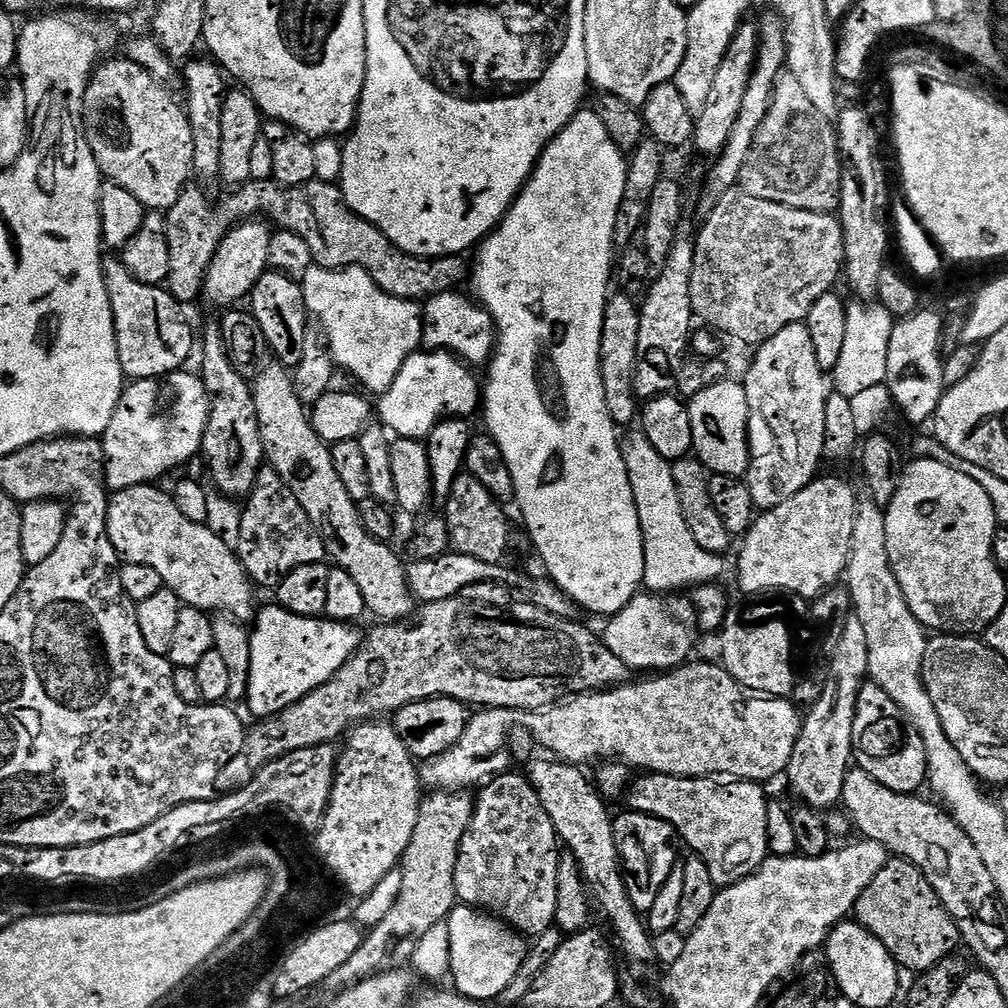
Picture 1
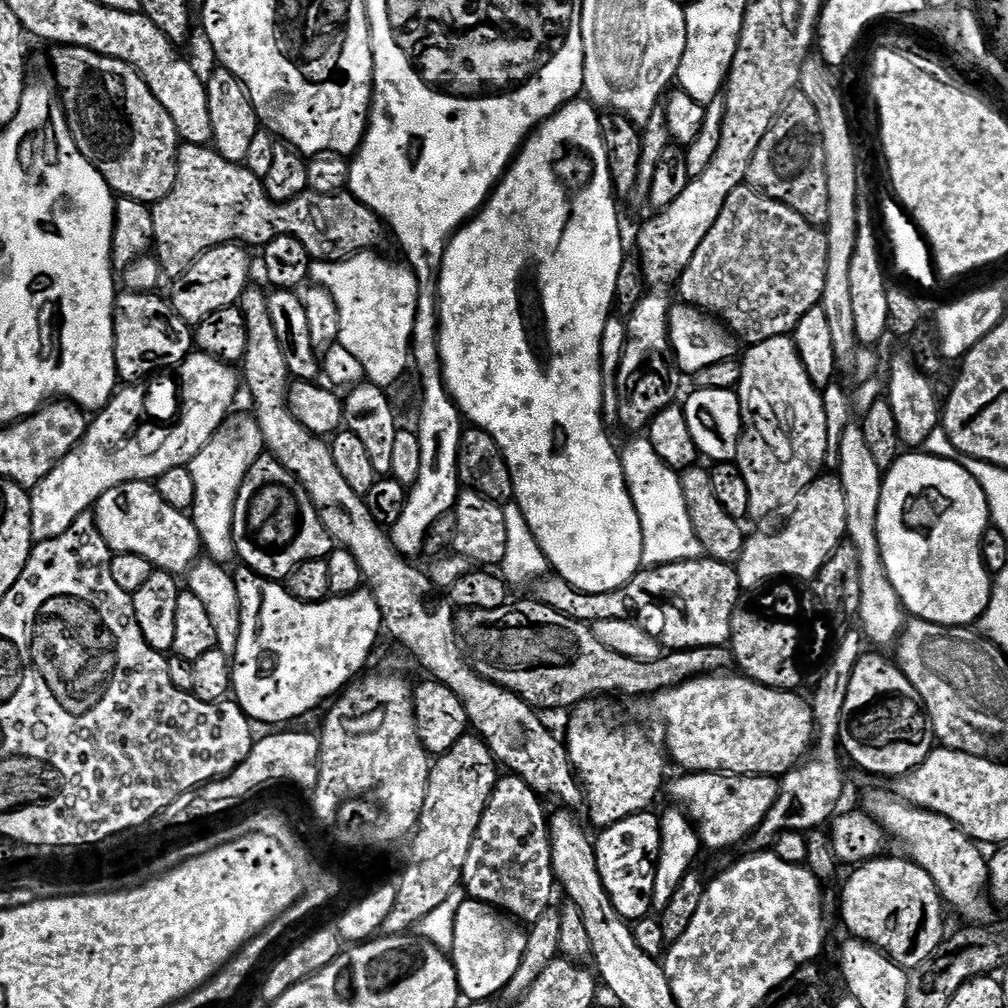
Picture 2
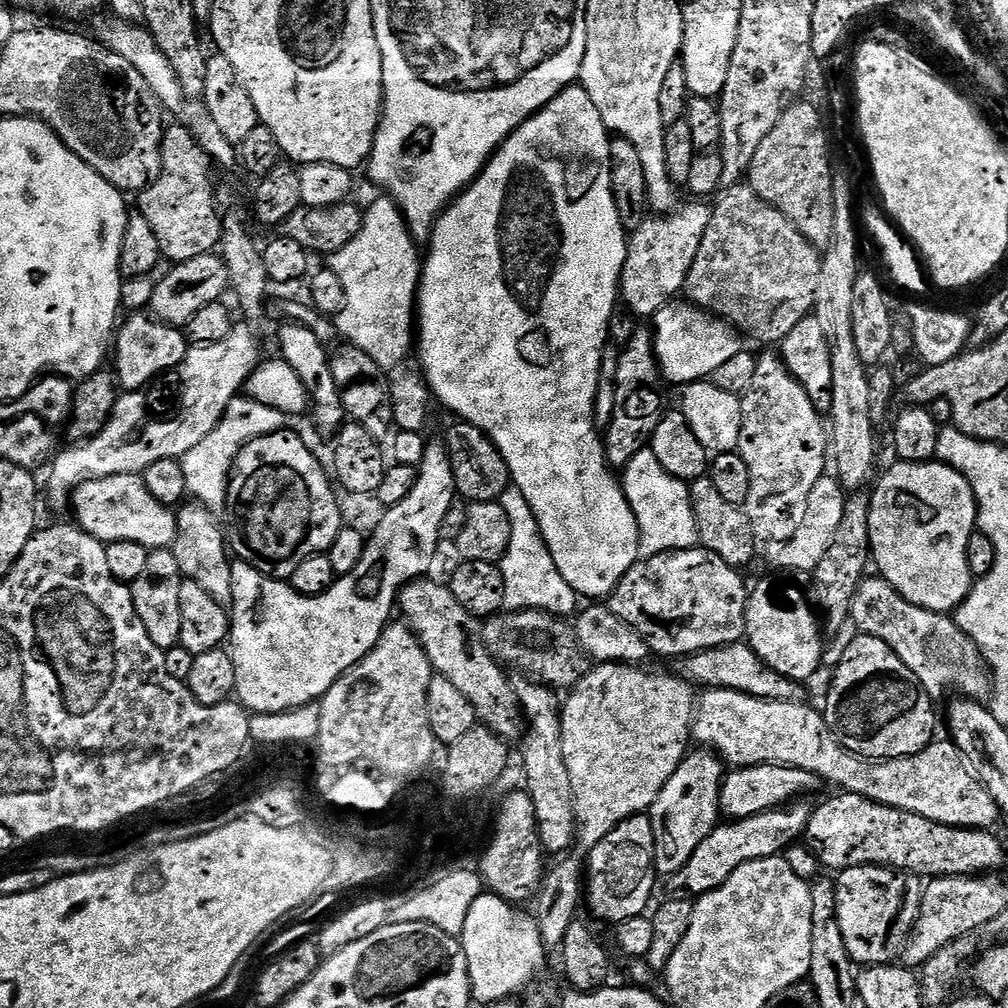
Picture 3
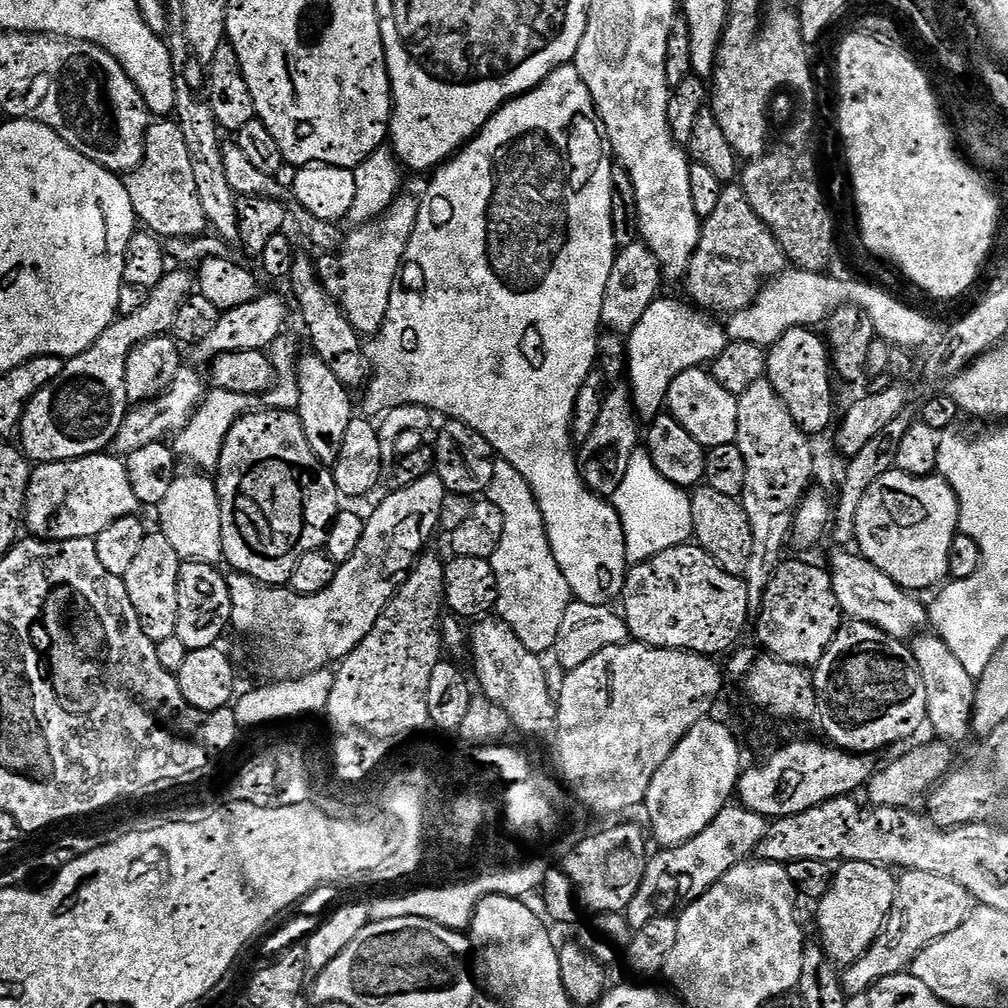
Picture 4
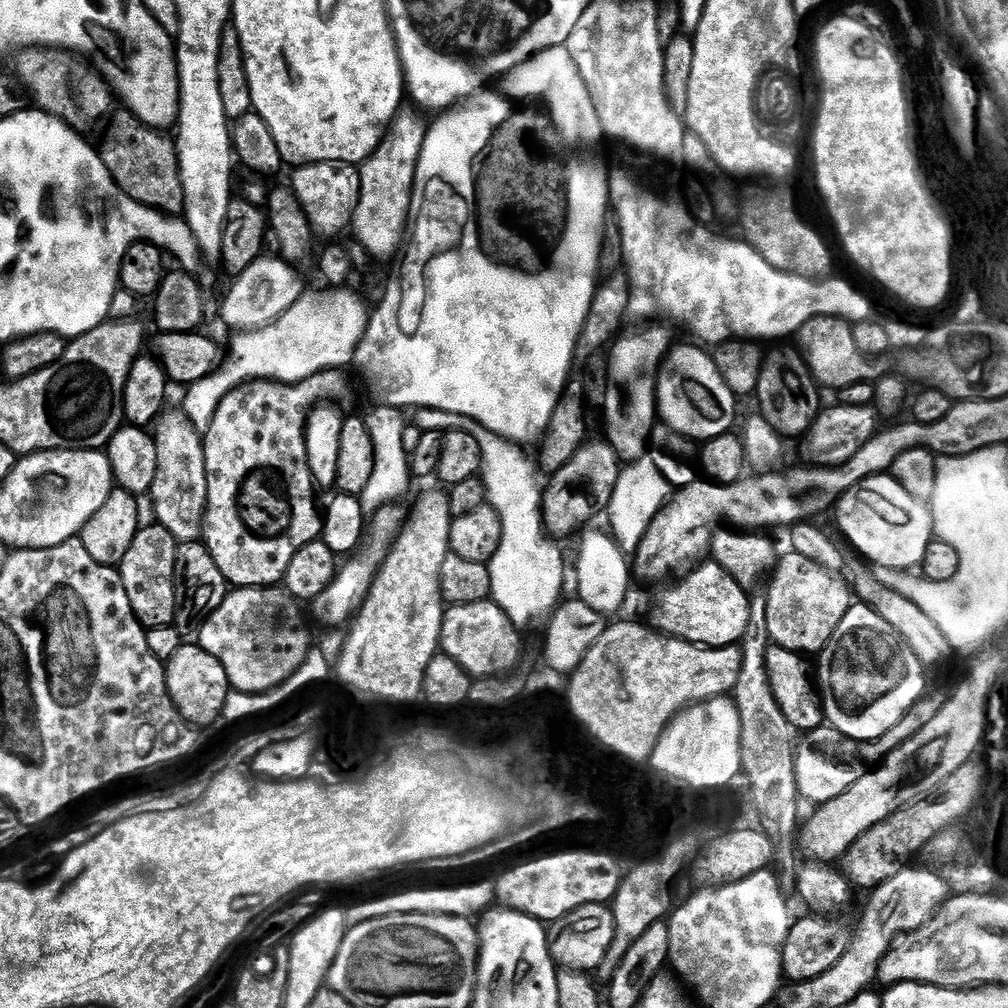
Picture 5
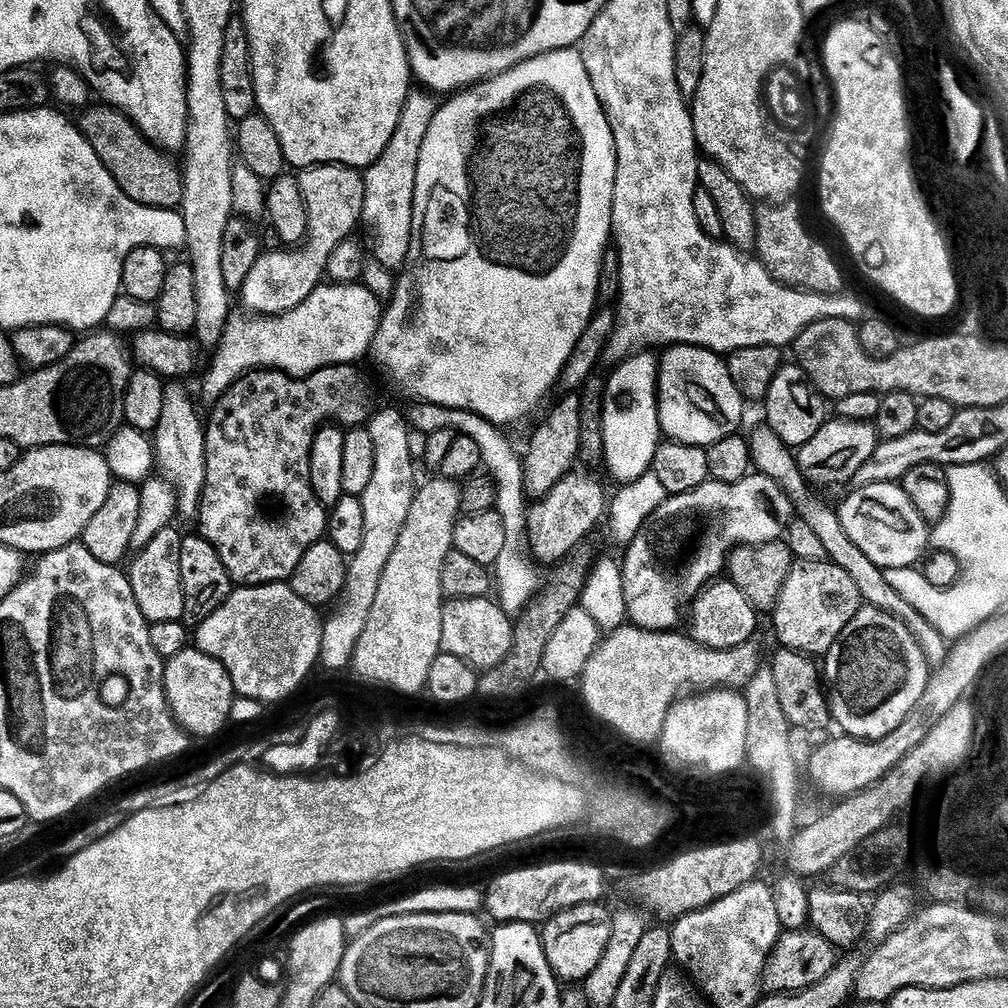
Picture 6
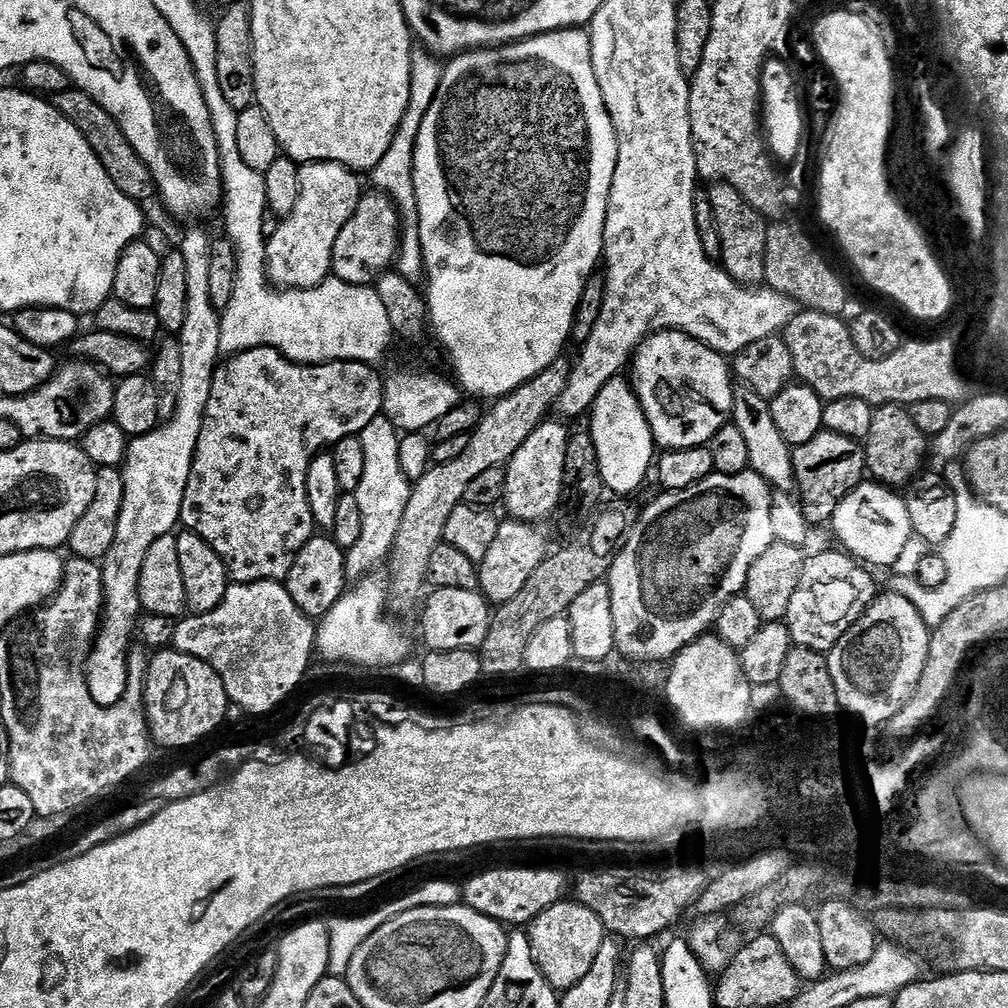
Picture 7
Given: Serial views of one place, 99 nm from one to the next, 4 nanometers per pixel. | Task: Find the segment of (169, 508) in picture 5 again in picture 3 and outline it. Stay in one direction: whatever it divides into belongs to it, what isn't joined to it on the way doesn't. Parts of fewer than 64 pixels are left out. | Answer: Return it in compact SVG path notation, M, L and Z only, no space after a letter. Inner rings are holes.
M188 503L176 512L176 542L171 547L172 553L178 558L180 572L185 578L198 582L198 586L202 586L202 590L206 590L210 598L214 598L222 605L231 605L230 566L232 560L229 549L226 547L225 535L221 529L220 532L216 529L218 520L215 515L200 503Z

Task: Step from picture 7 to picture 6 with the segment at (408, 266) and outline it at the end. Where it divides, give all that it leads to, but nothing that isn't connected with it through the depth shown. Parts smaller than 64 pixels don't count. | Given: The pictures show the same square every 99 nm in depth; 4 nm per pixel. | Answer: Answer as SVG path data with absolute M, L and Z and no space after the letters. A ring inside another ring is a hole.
M409 91L394 138L390 146L382 150L375 162L363 173L364 178L364 215L363 223L372 231L371 255L386 271L399 273L408 261L410 242L412 241L412 223L414 222L414 186L418 178L418 154L422 154L422 142L426 142L426 130L434 122L438 107L435 95L427 91Z

